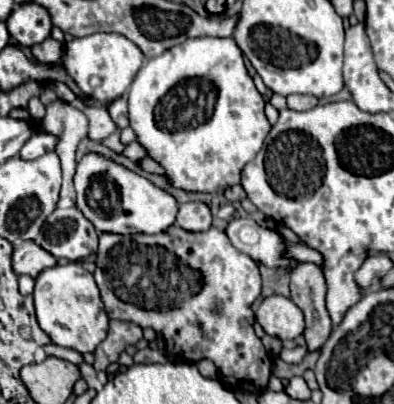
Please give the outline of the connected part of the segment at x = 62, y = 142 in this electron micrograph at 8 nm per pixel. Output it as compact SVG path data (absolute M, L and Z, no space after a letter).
M56 100L50 106L46 106L42 124L46 132L58 136L56 154L62 160L62 172L64 172L60 196L74 198L74 186L72 186L72 176L76 168L74 154L76 154L78 142L88 134L88 118L84 116L84 112L70 106L68 102Z

